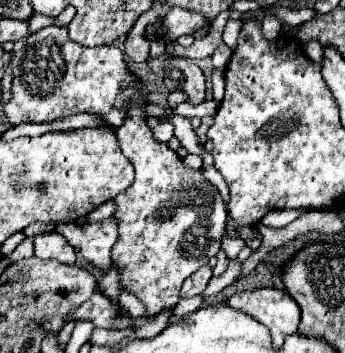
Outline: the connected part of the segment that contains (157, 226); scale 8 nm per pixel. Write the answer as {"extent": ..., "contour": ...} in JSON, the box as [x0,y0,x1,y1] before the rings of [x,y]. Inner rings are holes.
{"extent":[111,81,227,315],"contour":[[[135,81],[135,85],[123,85],[123,97],[119,97],[119,105],[115,105],[115,109],[125,113],[125,123],[117,129],[117,139],[123,155],[127,155],[127,159],[135,167],[135,183],[115,197],[119,239],[111,249],[111,259],[119,265],[125,289],[145,303],[149,315],[157,315],[163,309],[173,309],[179,303],[179,291],[183,281],[219,253],[221,237],[225,233],[227,209],[217,187],[211,185],[201,171],[187,167],[175,151],[171,151],[165,143],[153,139],[151,129],[147,127],[145,105],[141,105],[143,101],[149,101],[149,91],[139,81]],[[127,99],[135,101],[135,105],[123,105],[123,101]],[[165,155],[169,155],[169,161],[163,161]]]}

